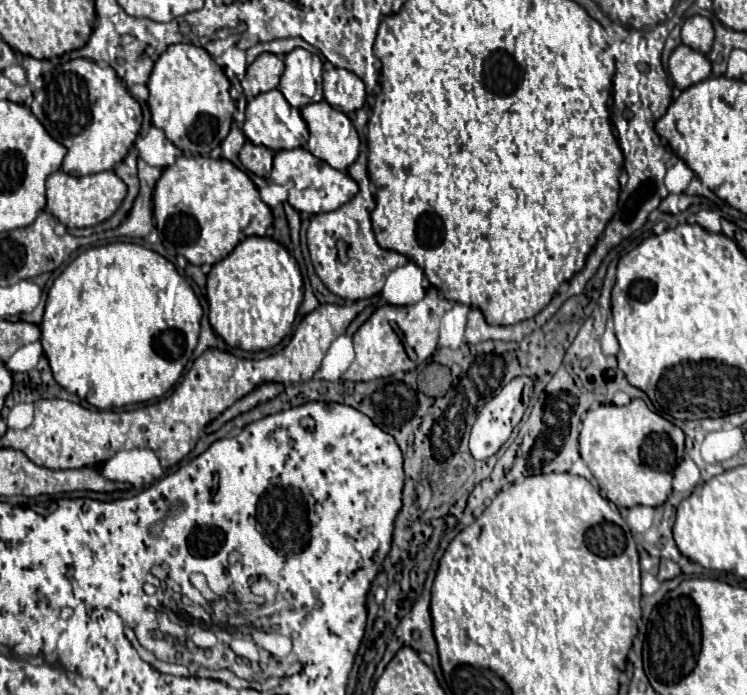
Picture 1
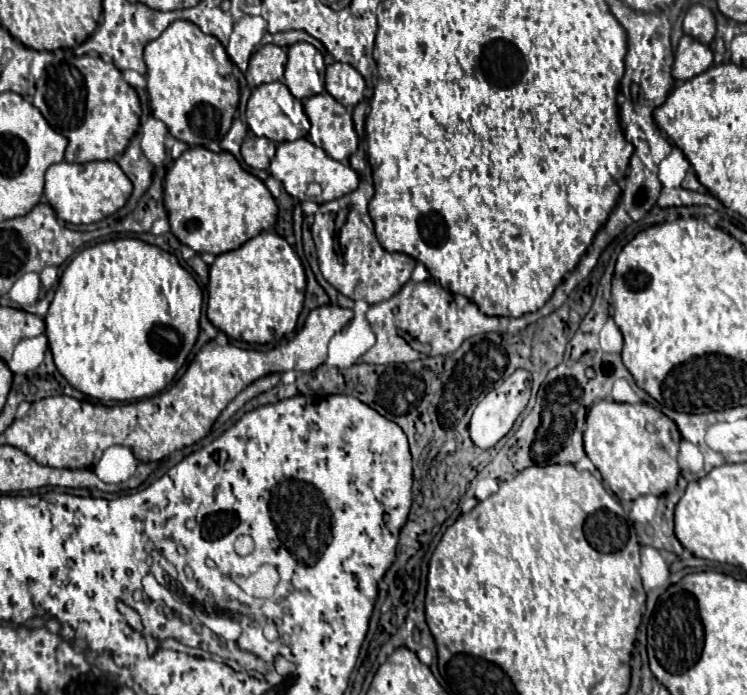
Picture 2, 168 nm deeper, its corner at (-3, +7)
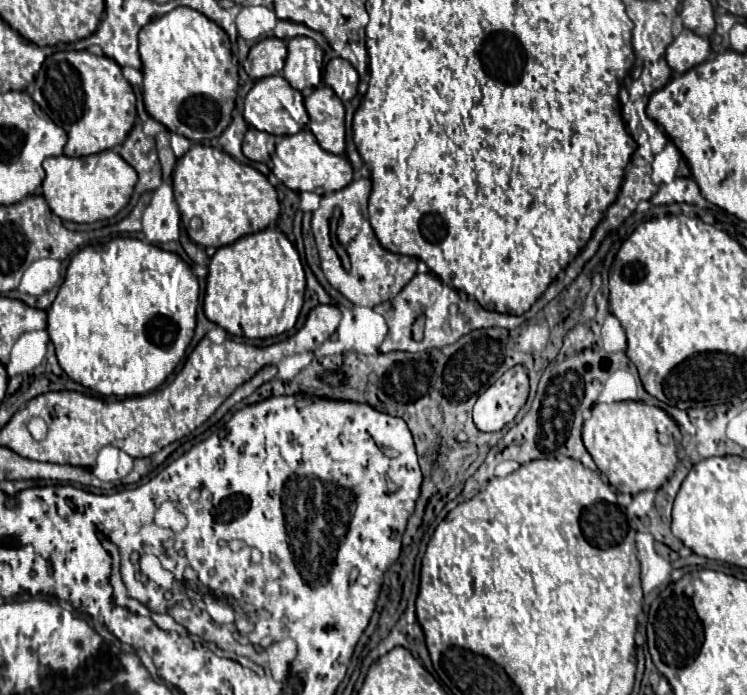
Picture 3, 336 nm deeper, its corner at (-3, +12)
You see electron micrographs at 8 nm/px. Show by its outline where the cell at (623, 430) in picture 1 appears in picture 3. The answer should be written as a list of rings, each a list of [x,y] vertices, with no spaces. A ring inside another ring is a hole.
[[[612,402],[612,404],[596,404],[592,408],[590,420],[584,422],[582,440],[590,456],[594,458],[600,472],[606,472],[608,482],[628,494],[638,494],[642,490],[658,490],[668,476],[674,472],[678,464],[678,448],[682,442],[682,434],[676,422],[658,406],[646,406],[642,402]]]

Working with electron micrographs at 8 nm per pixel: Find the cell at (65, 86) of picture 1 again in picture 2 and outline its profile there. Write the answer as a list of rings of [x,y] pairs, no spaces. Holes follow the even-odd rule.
[[[74,55],[68,59],[54,59],[52,63],[48,63],[44,67],[42,77],[36,79],[36,95],[32,103],[50,123],[50,127],[68,139],[68,147],[66,147],[68,163],[90,163],[90,161],[114,159],[128,147],[132,135],[138,131],[140,125],[140,101],[136,91],[122,79],[114,63],[102,61],[100,57]]]

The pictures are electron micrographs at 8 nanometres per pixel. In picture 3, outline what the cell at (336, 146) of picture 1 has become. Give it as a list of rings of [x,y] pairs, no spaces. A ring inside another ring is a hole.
[[[314,88],[304,98],[306,112],[310,116],[310,130],[318,144],[332,154],[344,154],[346,132],[344,132],[344,106],[332,88]]]

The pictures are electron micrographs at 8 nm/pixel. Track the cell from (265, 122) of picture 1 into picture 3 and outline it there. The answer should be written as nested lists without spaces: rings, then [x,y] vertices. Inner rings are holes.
[[[280,74],[260,78],[252,90],[244,98],[244,118],[250,126],[256,130],[284,136],[284,134],[296,134],[308,124],[308,114],[304,110],[304,98],[298,90],[294,90]]]

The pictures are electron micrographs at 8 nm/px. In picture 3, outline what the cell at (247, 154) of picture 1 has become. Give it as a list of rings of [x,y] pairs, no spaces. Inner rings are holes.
[[[250,128],[244,136],[242,152],[252,162],[268,162],[274,152],[274,136],[268,132],[260,132],[256,128]]]

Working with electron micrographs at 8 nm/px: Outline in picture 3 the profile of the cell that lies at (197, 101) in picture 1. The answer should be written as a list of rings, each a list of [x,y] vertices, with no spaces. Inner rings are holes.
[[[180,6],[144,26],[138,38],[148,114],[194,142],[218,138],[230,124],[238,88],[238,64],[232,60],[226,32],[204,14]]]

